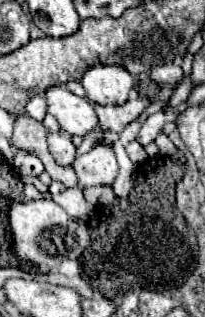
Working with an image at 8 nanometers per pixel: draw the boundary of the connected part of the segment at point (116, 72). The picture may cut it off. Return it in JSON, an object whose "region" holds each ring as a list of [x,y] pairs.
{"region":[[[91,66],[81,80],[87,98],[95,104],[125,104],[133,88],[133,76],[123,66]]]}

